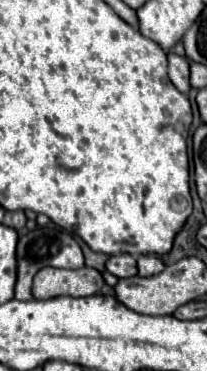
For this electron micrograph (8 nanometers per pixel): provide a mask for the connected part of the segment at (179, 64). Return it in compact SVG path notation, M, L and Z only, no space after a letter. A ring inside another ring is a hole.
M169 53L169 79L181 93L189 93L189 61L175 53Z

